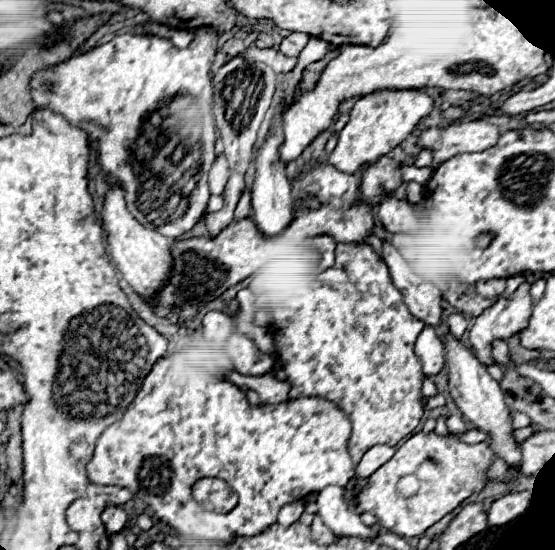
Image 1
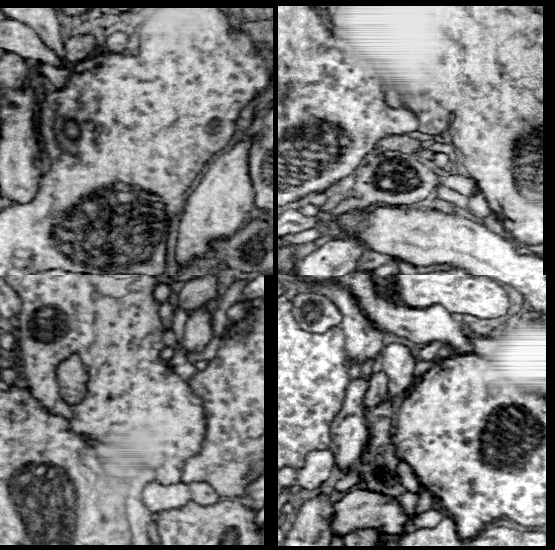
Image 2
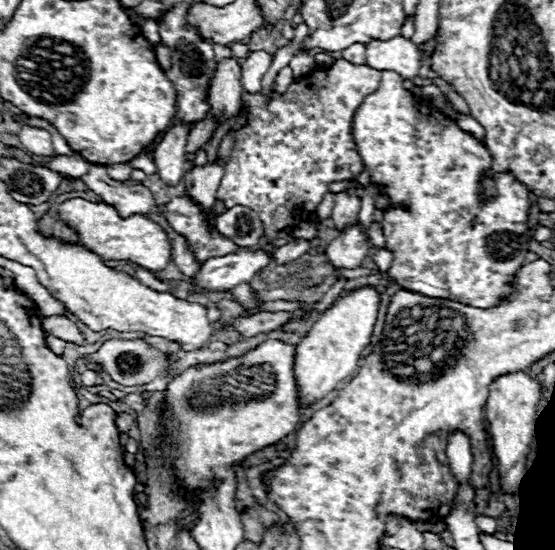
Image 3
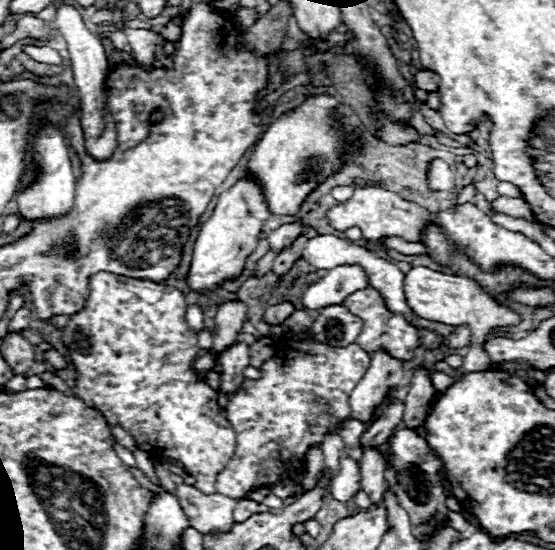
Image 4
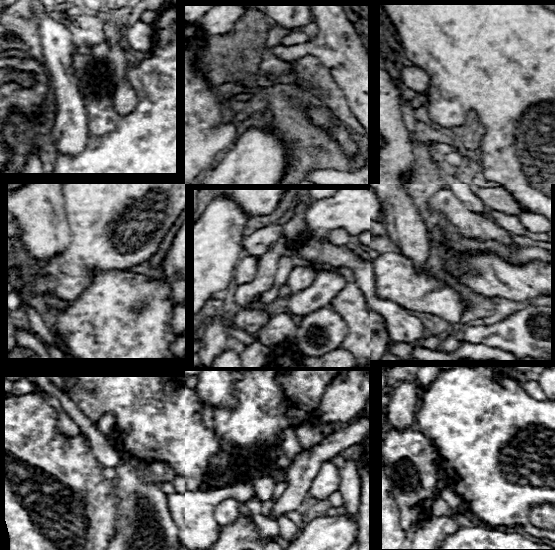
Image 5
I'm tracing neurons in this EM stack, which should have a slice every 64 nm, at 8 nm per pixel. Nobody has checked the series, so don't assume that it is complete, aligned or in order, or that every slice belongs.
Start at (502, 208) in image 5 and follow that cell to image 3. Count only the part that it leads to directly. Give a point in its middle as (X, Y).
(61, 326)

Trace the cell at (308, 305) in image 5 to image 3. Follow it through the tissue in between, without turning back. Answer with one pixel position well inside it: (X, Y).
(225, 271)

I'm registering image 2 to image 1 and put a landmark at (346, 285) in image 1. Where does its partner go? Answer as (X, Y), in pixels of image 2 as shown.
(312, 355)

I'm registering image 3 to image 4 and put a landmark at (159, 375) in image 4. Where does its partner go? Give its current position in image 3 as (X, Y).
(428, 197)

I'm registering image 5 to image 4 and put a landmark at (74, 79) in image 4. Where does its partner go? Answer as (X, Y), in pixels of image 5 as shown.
(42, 64)

